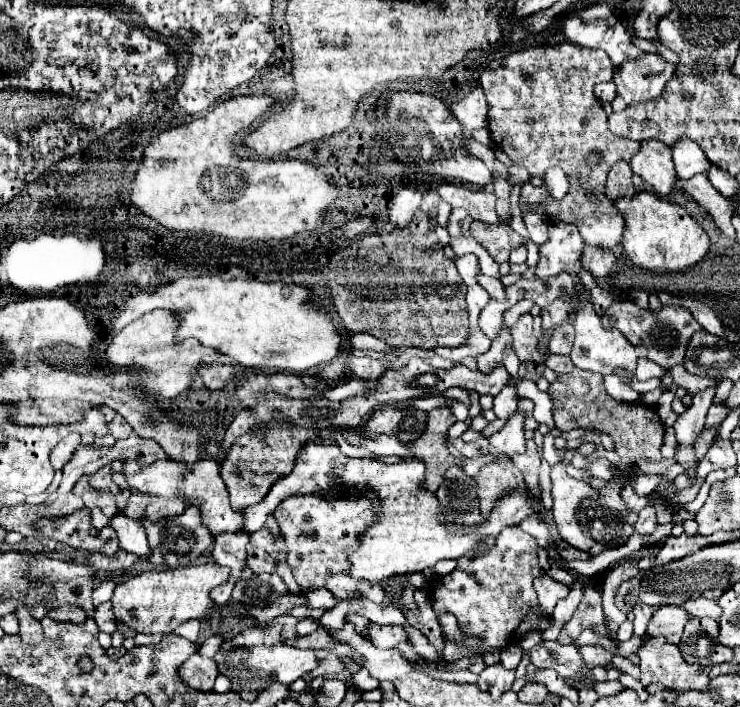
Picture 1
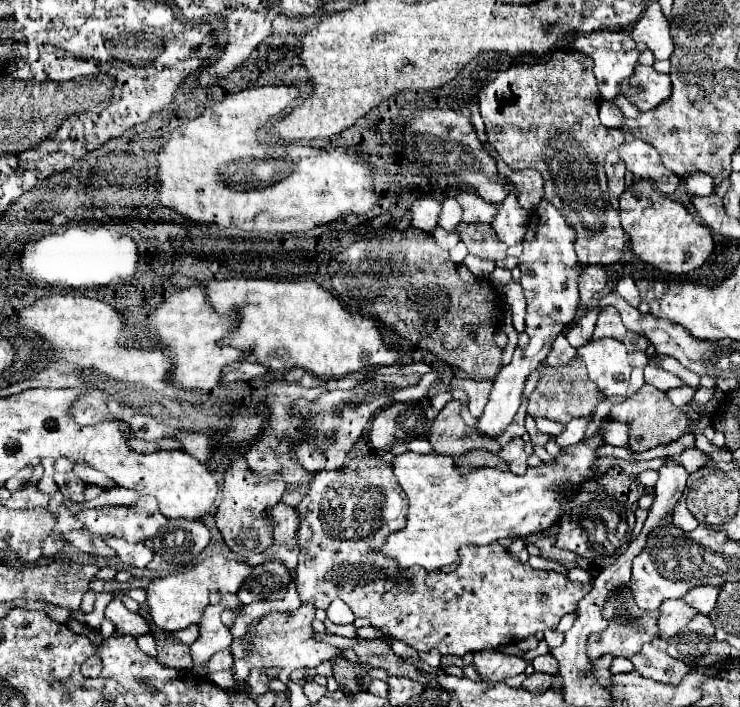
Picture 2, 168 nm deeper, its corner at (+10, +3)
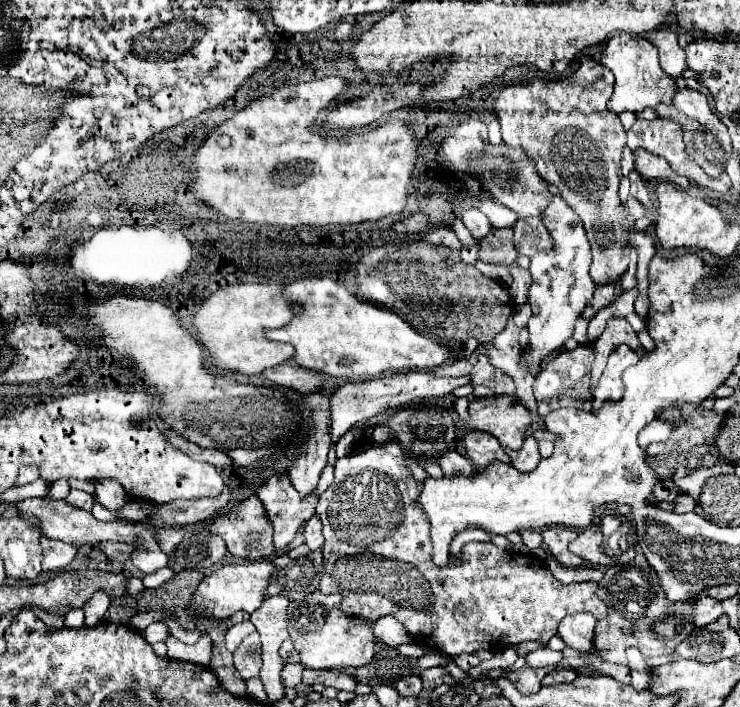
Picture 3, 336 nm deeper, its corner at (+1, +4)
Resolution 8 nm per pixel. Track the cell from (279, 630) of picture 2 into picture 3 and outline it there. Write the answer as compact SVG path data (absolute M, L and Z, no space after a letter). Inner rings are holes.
M308 593L302 599L300 617L290 627L290 639L296 643L296 651L300 653L300 663L308 669L342 669L342 667L360 667L372 661L374 657L374 643L372 643L372 629L364 625L360 629L352 627L348 617L338 611L340 595L336 593ZM350 629L350 633L346 633Z

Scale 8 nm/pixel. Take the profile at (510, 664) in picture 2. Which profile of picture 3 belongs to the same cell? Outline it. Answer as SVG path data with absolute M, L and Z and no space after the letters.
M548 647L544 649L538 649L538 651L532 651L526 655L526 663L530 667L554 667L558 665L560 661L564 659L564 655L560 651L552 651Z

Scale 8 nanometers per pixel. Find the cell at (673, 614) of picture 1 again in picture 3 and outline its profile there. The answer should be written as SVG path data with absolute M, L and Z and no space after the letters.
M700 595L696 601L694 601L694 625L696 627L704 627L706 623L712 623L714 619L718 619L722 615L722 605L720 601L714 601L706 595Z

